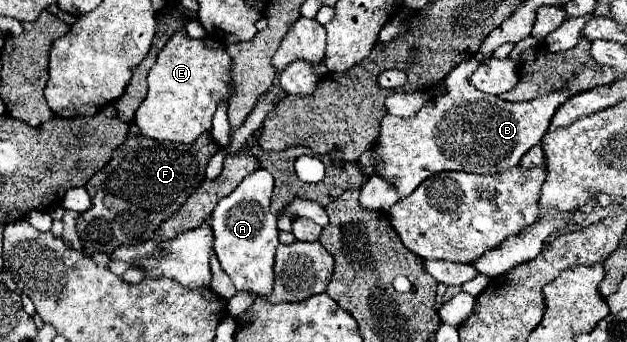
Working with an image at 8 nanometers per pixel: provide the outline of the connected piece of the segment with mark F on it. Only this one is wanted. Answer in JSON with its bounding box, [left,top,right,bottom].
[78,122,220,254]

